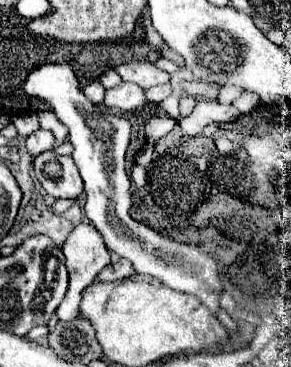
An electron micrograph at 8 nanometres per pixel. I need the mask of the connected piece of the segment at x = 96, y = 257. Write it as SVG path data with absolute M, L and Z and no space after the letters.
M77 224L65 244L63 244L63 254L65 254L65 266L69 270L69 290L67 296L63 298L63 302L57 308L57 318L59 320L73 320L77 318L77 308L79 308L79 300L81 300L81 292L95 280L95 276L109 264L109 252L105 248L105 242L101 240L101 234L91 226L91 224Z

